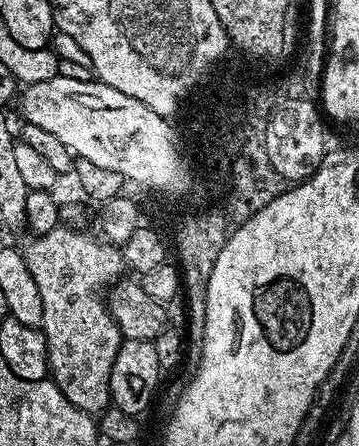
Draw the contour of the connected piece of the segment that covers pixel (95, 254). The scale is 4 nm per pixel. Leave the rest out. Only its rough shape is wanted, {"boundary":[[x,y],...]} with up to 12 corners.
{"boundary":[[60,224],[21,253],[41,292],[50,381],[112,405],[122,253]]}

